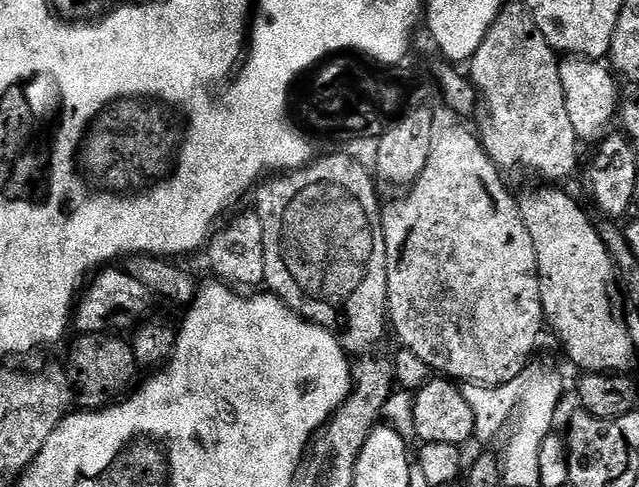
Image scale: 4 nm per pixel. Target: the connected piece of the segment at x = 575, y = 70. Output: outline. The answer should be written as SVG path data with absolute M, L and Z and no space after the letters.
M564 56L559 62L561 84L565 91L565 104L569 111L570 122L580 142L592 141L598 143L612 132L613 126L616 124L617 114L621 109L621 96L619 97L619 85L616 74L602 60L588 59L586 57Z

